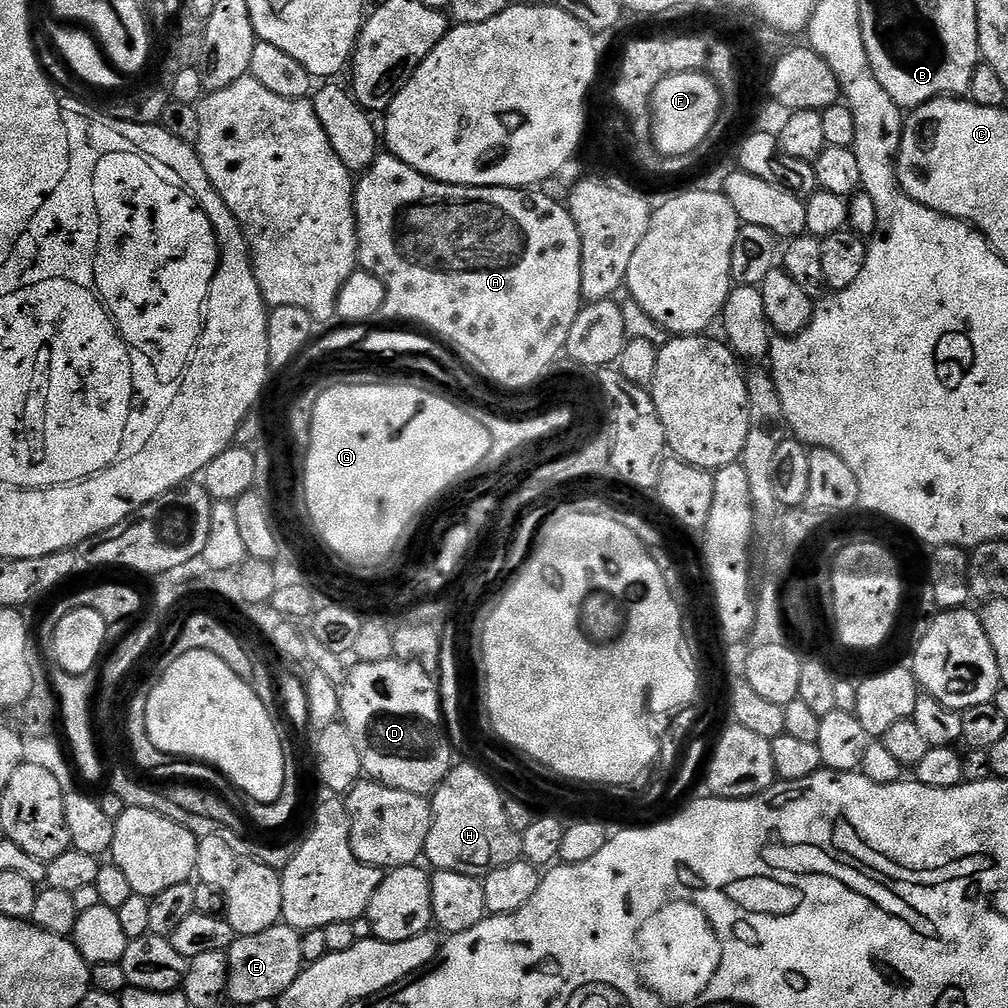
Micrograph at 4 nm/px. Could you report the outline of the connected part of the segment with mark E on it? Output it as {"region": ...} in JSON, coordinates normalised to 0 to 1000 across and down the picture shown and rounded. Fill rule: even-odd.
{"region":[[[281,915],[268,919],[268,923],[260,923],[260,927],[235,929],[225,942],[228,954],[225,991],[242,998],[277,992],[281,984],[288,982],[288,974],[292,974],[292,970],[296,970],[304,958],[300,946],[301,934],[302,930],[295,922]]]}

